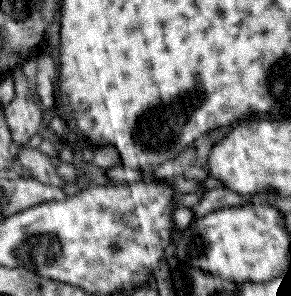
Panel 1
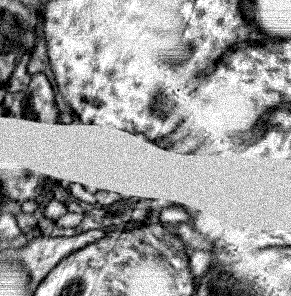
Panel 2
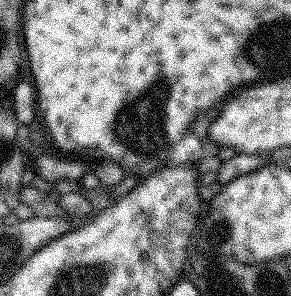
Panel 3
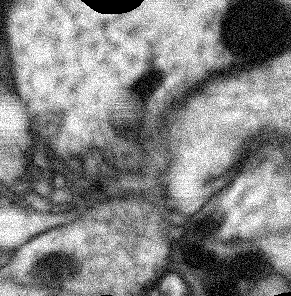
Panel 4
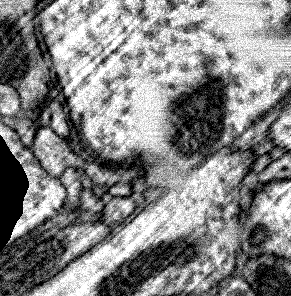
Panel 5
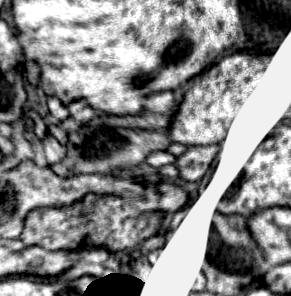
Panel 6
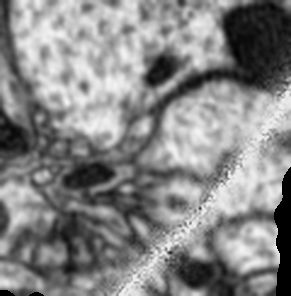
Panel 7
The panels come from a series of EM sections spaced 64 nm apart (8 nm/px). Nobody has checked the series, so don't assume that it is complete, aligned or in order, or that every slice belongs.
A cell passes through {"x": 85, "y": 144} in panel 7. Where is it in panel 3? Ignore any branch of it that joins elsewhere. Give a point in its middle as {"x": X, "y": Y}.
{"x": 110, "y": 173}

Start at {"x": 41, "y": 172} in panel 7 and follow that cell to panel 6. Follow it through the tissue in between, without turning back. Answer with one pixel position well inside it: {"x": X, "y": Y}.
{"x": 54, "y": 150}

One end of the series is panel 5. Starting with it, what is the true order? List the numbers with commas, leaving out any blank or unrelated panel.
5, 3, 1, 4, 2, 6, 7

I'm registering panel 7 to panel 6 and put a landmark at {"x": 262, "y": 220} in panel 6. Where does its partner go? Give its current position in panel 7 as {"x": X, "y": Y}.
{"x": 237, "y": 236}

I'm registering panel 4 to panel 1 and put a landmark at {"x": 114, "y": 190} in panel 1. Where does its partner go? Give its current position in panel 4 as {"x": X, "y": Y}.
{"x": 113, "y": 202}

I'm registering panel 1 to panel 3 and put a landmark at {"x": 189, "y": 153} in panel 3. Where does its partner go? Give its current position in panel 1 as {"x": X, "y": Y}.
{"x": 190, "y": 169}

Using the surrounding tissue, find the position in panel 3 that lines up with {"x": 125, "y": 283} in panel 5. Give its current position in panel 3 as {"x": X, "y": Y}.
{"x": 91, "y": 286}

